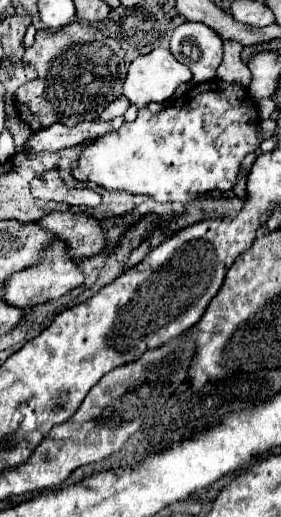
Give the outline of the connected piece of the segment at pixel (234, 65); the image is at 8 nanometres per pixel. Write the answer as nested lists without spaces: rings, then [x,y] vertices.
[[[226,39],[226,43],[224,43],[224,59],[222,59],[222,65],[220,65],[220,79],[230,81],[230,83],[242,83],[244,87],[248,87],[250,71],[242,63],[240,51],[242,51],[242,45],[238,41]]]

